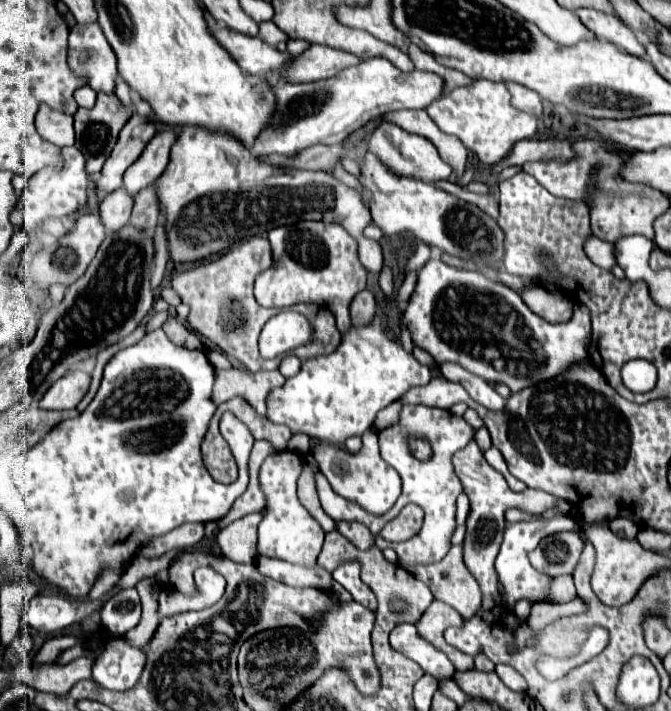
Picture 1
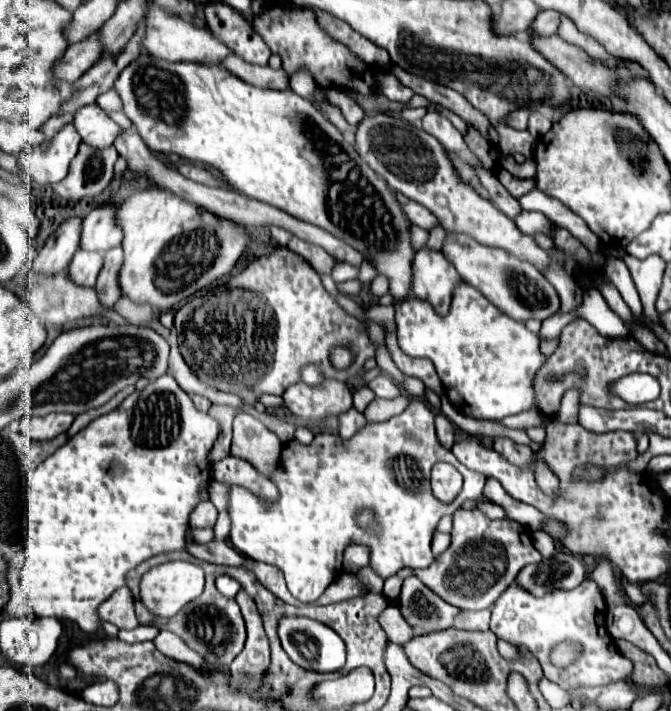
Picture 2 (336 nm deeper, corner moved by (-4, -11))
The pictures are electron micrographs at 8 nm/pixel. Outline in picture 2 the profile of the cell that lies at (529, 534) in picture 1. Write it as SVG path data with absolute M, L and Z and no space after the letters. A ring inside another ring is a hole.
M584 579L572 591L552 591L544 597L534 597L516 583L512 583L492 607L490 629L512 645L526 647L542 665L544 677L558 683L564 689L576 687L596 687L608 685L620 679L628 679L632 673L632 661L622 657L616 649L614 639L606 631L606 601L600 587L592 579ZM572 641L582 647L582 653L568 667L556 667L550 661L552 649L562 643Z

